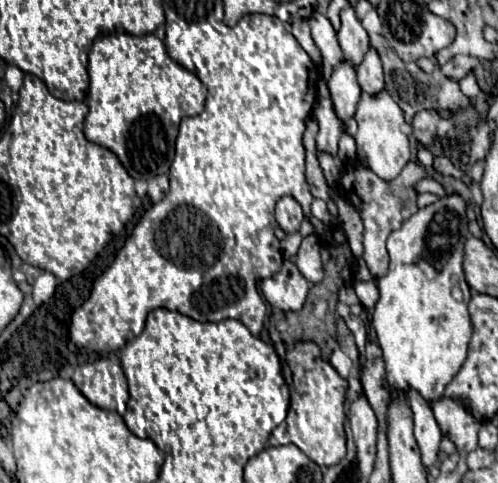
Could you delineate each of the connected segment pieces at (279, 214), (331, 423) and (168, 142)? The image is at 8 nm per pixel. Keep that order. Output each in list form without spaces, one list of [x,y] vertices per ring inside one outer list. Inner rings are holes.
[[[283,196],[277,202],[275,218],[279,222],[279,227],[283,228],[285,232],[295,232],[295,230],[299,230],[301,222],[303,222],[303,210],[293,196]]]
[[[299,342],[287,352],[283,362],[283,374],[291,392],[291,404],[285,420],[272,432],[270,444],[295,444],[319,466],[337,464],[345,456],[343,404],[347,382],[329,362],[321,360],[321,352],[313,342]]]
[[[105,34],[95,38],[93,48],[89,52],[89,114],[85,118],[85,138],[93,144],[99,144],[107,150],[111,150],[123,168],[135,178],[135,180],[151,180],[159,174],[167,174],[171,160],[175,156],[175,138],[183,118],[197,116],[205,108],[205,96],[207,90],[201,84],[201,80],[173,62],[167,56],[167,50],[163,42],[155,34],[147,36],[131,36],[131,34]]]

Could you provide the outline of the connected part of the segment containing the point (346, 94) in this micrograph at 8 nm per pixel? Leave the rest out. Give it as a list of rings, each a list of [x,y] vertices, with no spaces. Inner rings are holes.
[[[341,60],[331,78],[329,78],[329,92],[335,104],[335,112],[341,118],[343,126],[345,122],[355,114],[355,106],[361,96],[361,88],[357,82],[357,70],[349,60]]]

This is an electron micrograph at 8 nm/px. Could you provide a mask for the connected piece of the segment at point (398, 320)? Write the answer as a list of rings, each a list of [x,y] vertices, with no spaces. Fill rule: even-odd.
[[[445,196],[405,220],[387,240],[391,264],[389,272],[375,280],[379,302],[371,322],[383,350],[393,396],[415,390],[427,402],[437,402],[467,358],[473,332],[467,310],[471,294],[461,268],[467,238],[465,202],[459,196]]]

